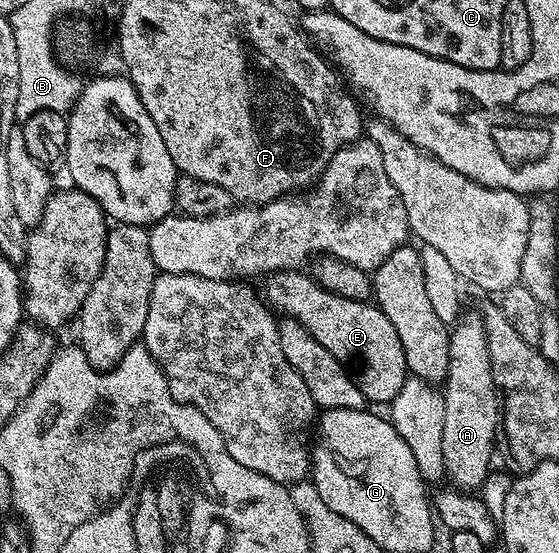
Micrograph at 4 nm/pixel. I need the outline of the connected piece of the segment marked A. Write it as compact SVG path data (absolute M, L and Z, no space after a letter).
M462 318L449 337L449 372L443 381L443 461L454 488L473 493L485 483L493 442L499 439L499 392L493 380L485 325L480 318Z

